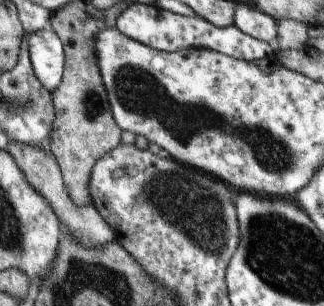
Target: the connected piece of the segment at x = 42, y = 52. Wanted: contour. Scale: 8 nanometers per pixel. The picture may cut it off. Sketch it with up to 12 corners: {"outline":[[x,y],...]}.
{"outline":[[49,22],[26,36],[32,74],[52,94],[63,50]]}

